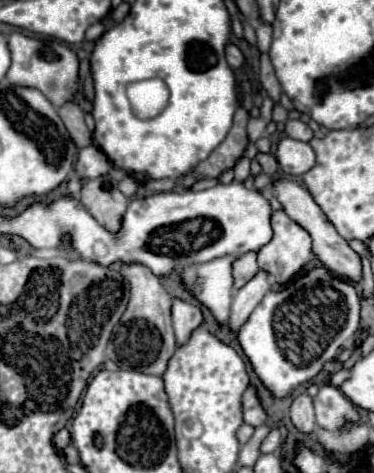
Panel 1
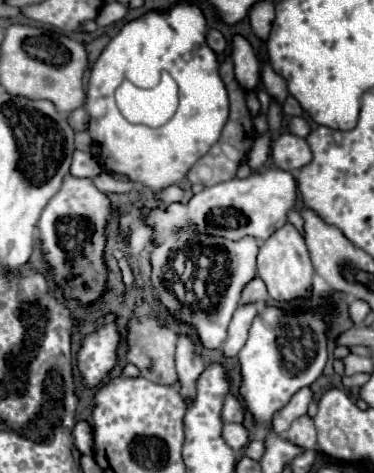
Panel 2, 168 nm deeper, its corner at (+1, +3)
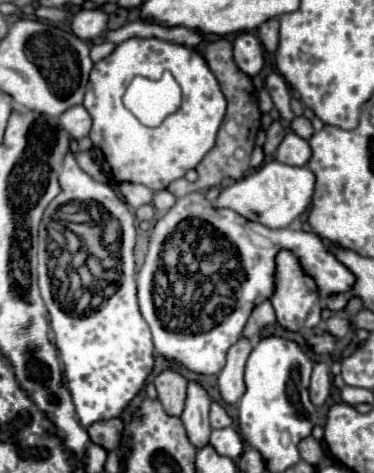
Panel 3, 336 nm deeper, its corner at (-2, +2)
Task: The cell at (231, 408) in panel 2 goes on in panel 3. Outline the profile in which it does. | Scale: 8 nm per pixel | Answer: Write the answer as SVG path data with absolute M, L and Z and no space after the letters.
M218 402L212 404L210 408L210 426L212 428L226 428L226 426L232 426L232 418L228 416L226 408Z

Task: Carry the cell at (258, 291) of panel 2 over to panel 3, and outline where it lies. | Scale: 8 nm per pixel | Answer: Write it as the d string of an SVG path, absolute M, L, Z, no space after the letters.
M264 300L262 304L258 304L248 322L246 322L246 328L244 328L244 336L246 338L256 338L260 334L260 330L266 326L266 324L272 324L276 322L276 314L274 314L274 308L270 304L270 300Z

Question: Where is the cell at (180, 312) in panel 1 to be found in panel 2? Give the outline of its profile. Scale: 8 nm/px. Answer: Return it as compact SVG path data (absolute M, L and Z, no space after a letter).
M179 337L175 361L177 361L177 375L179 375L179 393L189 405L189 401L193 401L193 397L197 395L197 377L203 373L205 365L201 357L195 353L193 341L187 337Z

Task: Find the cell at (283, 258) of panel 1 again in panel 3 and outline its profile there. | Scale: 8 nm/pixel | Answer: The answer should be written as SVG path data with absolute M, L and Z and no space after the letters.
M280 250L274 258L276 270L274 270L274 294L272 294L272 306L276 310L276 318L280 326L286 330L298 332L310 326L316 326L320 322L320 312L322 312L322 302L320 302L320 290L316 280L306 274L302 268L298 256L292 250Z

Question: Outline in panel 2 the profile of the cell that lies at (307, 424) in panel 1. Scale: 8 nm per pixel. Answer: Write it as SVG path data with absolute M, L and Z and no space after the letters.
M307 415L293 421L293 425L287 429L285 435L293 445L297 445L301 449L317 449L315 425L313 425L313 419L309 419Z

